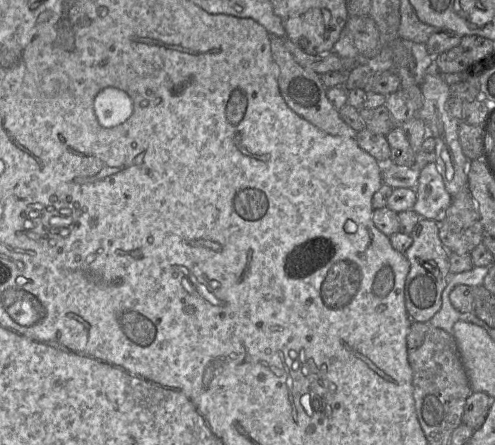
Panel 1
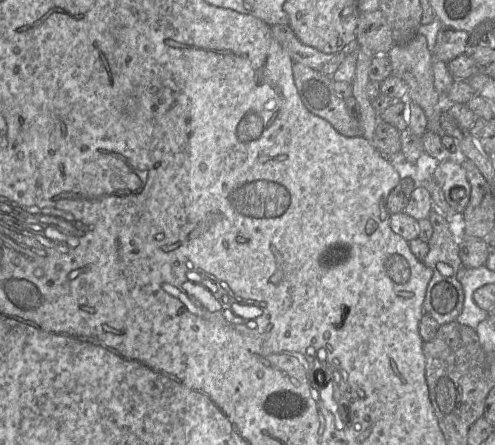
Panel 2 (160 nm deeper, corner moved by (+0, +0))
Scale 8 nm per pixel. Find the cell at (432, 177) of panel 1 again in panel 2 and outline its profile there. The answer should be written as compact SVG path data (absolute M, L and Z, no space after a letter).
M451 160L440 162L434 172L434 179L449 206L462 213L471 197L471 185L464 167Z

